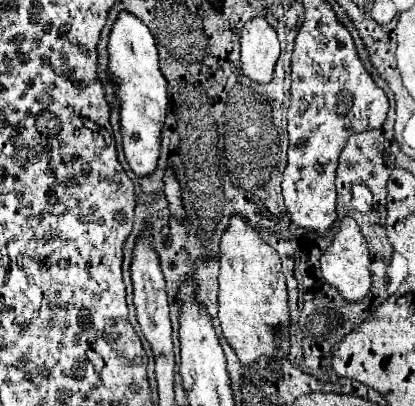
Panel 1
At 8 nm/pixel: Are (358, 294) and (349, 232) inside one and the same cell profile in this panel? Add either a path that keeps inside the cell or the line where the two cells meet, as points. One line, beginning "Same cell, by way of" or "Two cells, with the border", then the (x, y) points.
Same cell, by way of (359, 263)

